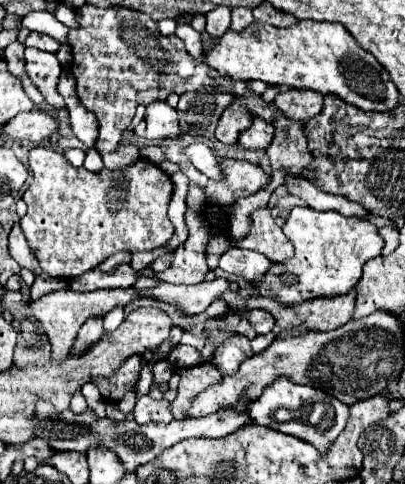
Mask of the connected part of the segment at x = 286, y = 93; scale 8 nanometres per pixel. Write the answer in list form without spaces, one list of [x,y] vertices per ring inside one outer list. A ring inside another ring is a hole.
[[[283,90],[275,98],[277,108],[289,118],[299,122],[309,122],[323,108],[323,94],[315,90]]]

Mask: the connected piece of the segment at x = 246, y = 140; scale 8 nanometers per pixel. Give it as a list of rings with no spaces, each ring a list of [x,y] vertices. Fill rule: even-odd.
[[[255,118],[251,128],[243,130],[241,136],[239,136],[239,142],[245,146],[245,148],[267,148],[271,144],[271,138],[275,134],[275,126],[273,122],[267,122],[263,118]]]

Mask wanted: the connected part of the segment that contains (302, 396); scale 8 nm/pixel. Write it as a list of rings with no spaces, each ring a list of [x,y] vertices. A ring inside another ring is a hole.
[[[279,376],[271,386],[267,386],[259,396],[259,400],[251,402],[249,410],[249,416],[255,422],[271,426],[273,430],[279,430],[283,434],[305,438],[307,442],[319,446],[321,450],[327,450],[327,446],[339,436],[339,432],[347,424],[347,414],[349,414],[347,404],[339,402],[337,398],[331,398],[327,392],[319,388],[295,384],[287,376]]]

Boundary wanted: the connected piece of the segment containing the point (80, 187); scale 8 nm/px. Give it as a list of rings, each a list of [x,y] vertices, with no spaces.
[[[37,146],[29,150],[29,170],[33,180],[23,194],[27,214],[19,224],[39,258],[41,270],[49,276],[71,280],[115,252],[159,248],[173,236],[175,228],[167,216],[173,182],[147,158],[125,168],[91,172],[85,166],[71,166],[61,152]]]

